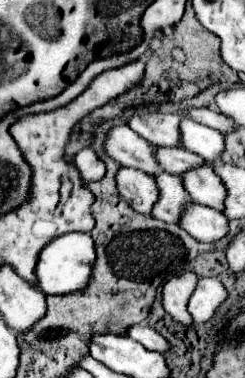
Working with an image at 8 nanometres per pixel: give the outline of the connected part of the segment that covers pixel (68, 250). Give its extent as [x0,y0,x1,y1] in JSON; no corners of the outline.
[36,232,96,294]

